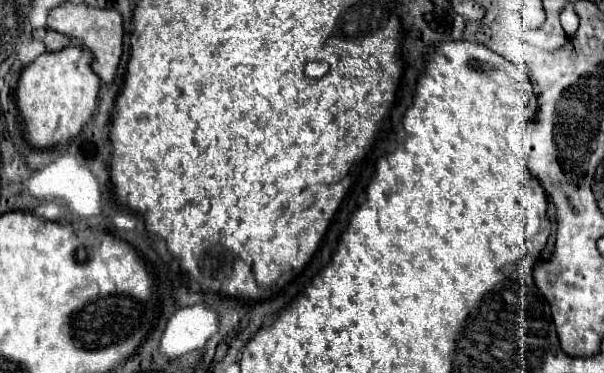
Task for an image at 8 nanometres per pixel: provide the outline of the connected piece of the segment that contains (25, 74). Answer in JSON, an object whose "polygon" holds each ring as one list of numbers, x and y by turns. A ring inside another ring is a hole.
{"polygon":[[70,45,56,53,42,53,22,69,16,85,16,109,24,125,22,137,32,149,50,149,68,143,90,121,100,89,100,79,90,69,90,63,90,51]]}

